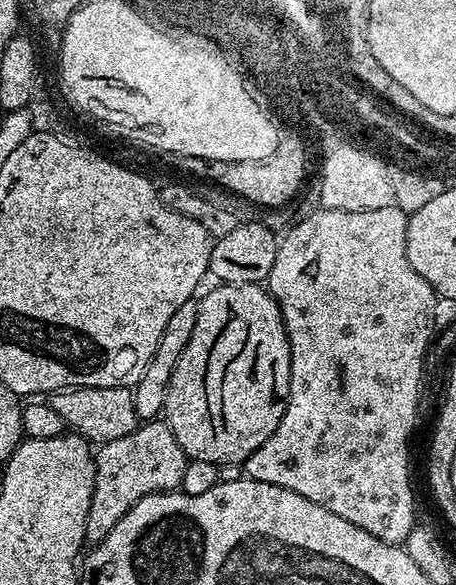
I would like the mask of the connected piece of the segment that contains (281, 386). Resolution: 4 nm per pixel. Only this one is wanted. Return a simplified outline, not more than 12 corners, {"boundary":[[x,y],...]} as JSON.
{"boundary":[[258,283],[198,300],[162,418],[188,460],[273,437],[291,346]]}

